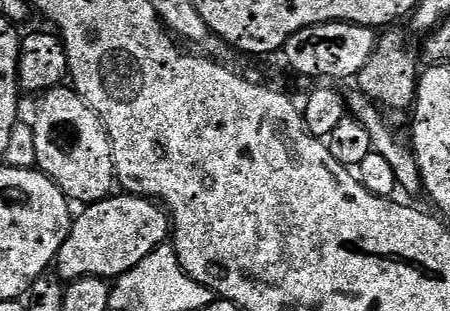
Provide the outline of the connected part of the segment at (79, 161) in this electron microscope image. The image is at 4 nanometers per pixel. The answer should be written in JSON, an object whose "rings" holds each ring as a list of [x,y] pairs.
{"rings":[[[69,86],[50,88],[48,92],[36,97],[37,109],[33,112],[33,152],[37,155],[36,167],[49,176],[59,186],[64,196],[70,201],[88,206],[106,200],[115,188],[113,170],[113,143],[101,119],[95,115],[88,104]]]}

